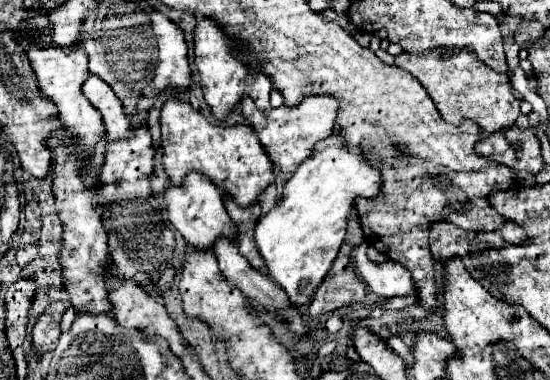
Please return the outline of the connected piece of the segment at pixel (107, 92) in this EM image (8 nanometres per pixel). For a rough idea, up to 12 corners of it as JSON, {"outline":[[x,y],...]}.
{"outline":[[90,73],[82,93],[100,109],[108,139],[128,137],[130,121],[108,83]]}

